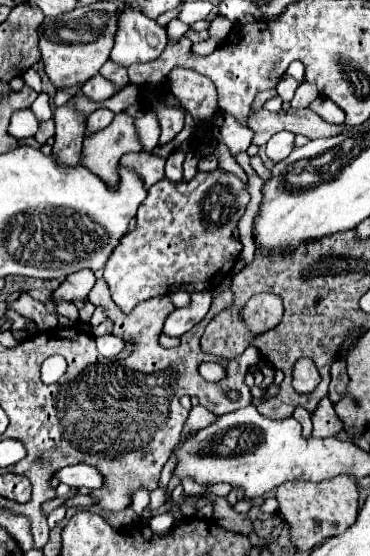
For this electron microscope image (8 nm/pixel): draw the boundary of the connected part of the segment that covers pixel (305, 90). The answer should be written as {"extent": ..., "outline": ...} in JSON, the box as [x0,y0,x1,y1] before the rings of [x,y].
{"extent":[292,82,318,108],"outline":[[[304,82],[298,90],[296,90],[296,94],[294,94],[294,98],[292,98],[292,108],[306,108],[306,106],[310,106],[310,102],[312,100],[316,100],[318,98],[318,90],[316,90],[316,86],[312,86],[310,82]]]}

